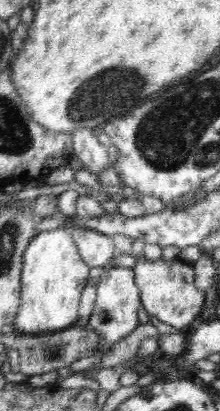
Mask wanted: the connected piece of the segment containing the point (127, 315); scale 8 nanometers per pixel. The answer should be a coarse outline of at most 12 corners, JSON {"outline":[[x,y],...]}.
{"outline":[[132,267],[105,271],[97,283],[92,331],[108,355],[138,322]]}

